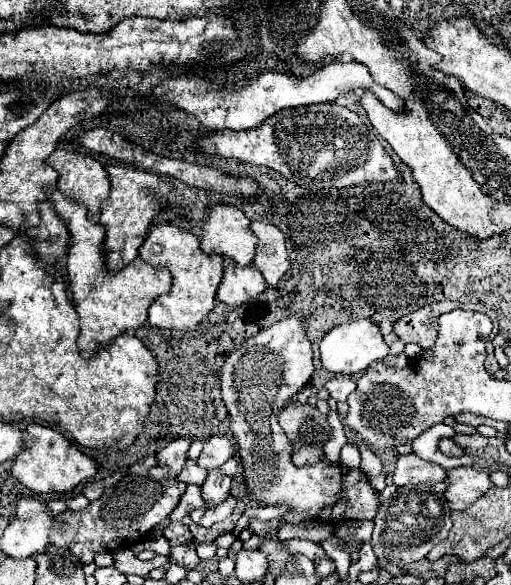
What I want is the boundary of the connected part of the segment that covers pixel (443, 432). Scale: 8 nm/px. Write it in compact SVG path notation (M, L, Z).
M443 422L435 424L413 441L413 452L424 460L441 465L446 470L473 464L479 464L479 466L493 466L491 462L477 460L477 458L466 456L451 458L444 456L438 448L438 442L442 438L453 437L455 434L456 432L451 426Z

